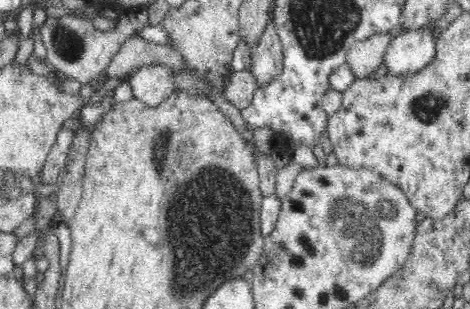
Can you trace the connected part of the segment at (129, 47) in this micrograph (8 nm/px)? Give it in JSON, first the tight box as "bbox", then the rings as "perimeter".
{"bbox":[102,35,185,78],"perimeter":[[[130,35],[120,45],[120,50],[106,66],[102,76],[110,78],[126,78],[141,65],[159,62],[168,65],[172,70],[185,68],[185,57],[171,47],[156,42],[146,41],[141,36]]]}

